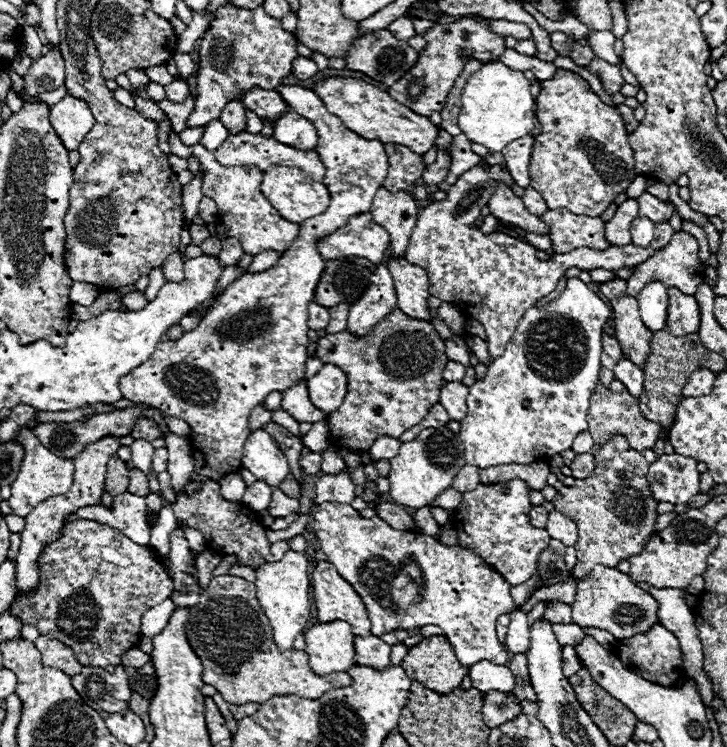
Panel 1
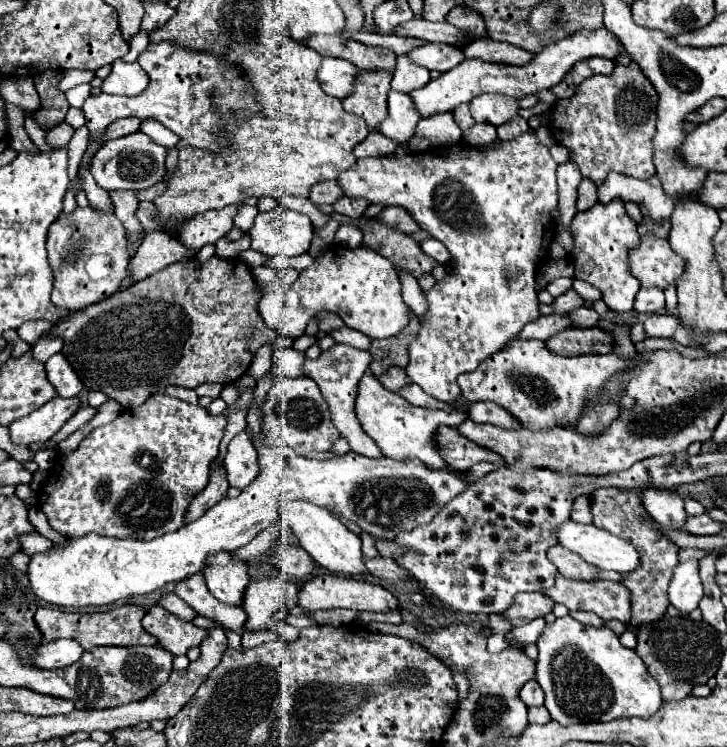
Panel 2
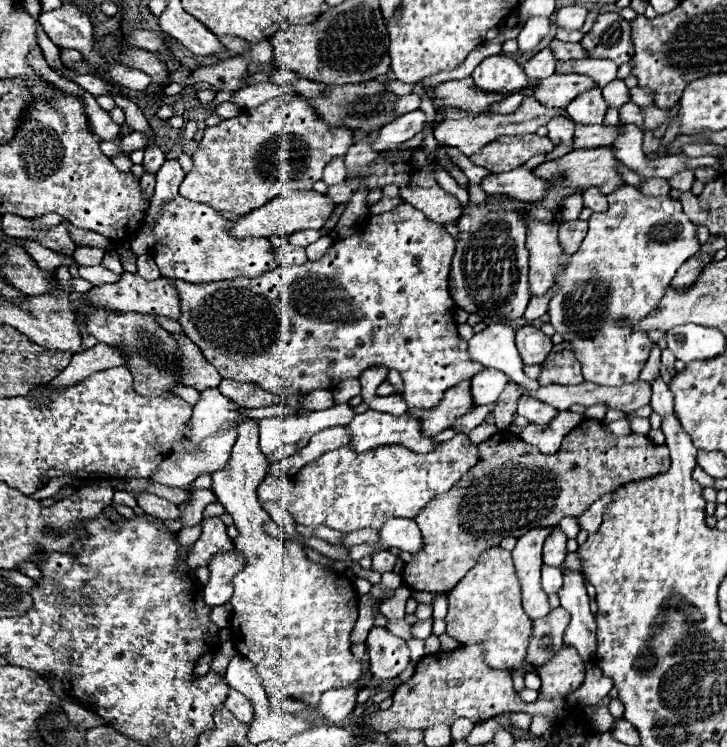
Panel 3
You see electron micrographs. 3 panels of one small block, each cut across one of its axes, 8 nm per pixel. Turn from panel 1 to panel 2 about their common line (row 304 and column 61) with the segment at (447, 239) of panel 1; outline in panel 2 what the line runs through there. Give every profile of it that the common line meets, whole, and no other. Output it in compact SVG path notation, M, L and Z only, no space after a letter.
M154 394L150 396L142 406L138 408L130 408L130 410L122 410L122 414L100 428L94 428L82 442L80 446L70 452L68 456L62 456L60 462L54 466L54 472L48 476L48 484L42 488L40 494L40 510L48 516L50 526L60 532L62 536L84 536L84 534L100 534L100 536L150 536L148 540L152 540L154 536L164 536L168 532L180 530L186 524L186 512L188 512L188 504L192 502L192 498L196 494L200 494L206 484L208 484L208 474L210 474L210 464L212 460L218 456L218 444L222 440L222 432L226 426L226 414L230 408L226 408L220 416L212 416L208 410L204 410L202 406L194 406L194 404L186 404L178 398L166 396L166 394Z

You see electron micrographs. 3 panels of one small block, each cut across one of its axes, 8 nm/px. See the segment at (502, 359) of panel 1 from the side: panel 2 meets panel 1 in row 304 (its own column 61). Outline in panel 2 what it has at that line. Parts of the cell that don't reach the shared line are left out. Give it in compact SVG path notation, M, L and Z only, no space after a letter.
M256 444L258 448L258 464L260 474L248 488L240 492L238 498L224 498L216 506L212 506L202 518L196 522L186 524L184 528L164 534L162 538L154 538L150 542L146 540L132 540L132 538L104 538L98 534L86 534L82 538L66 538L66 544L54 544L48 552L30 556L28 564L28 580L32 584L34 594L54 606L64 608L80 608L80 606L104 606L112 604L116 600L124 600L130 596L148 594L154 590L164 588L170 582L180 582L196 572L200 572L206 566L206 556L228 550L234 552L236 548L248 544L256 534L260 534L264 528L272 526L280 514L278 506L282 500L306 500L316 506L332 506L340 516L356 522L362 532L374 536L374 538L394 538L398 532L418 528L420 524L428 524L444 504L448 504L456 494L464 492L474 480L468 480L468 470L456 470L452 466L448 468L428 468L426 464L420 464L420 460L392 460L392 458L366 458L354 452L348 452L344 456L334 456L330 460L310 460L304 456L298 456L288 446L264 446Z

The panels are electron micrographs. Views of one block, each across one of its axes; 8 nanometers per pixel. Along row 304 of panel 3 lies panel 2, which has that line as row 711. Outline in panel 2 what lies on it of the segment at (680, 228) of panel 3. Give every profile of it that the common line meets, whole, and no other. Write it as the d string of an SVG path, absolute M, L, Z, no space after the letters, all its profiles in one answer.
M572 616L546 624L538 642L536 680L544 690L552 720L568 726L580 722L610 722L616 718L650 718L662 706L658 682L648 674L640 656L624 648L606 628L580 624Z

